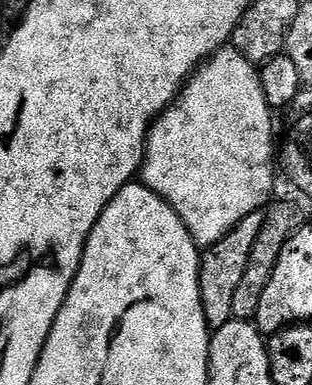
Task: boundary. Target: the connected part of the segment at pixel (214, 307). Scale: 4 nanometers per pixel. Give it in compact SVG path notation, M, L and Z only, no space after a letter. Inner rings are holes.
M259 211L240 219L224 239L215 245L205 246L198 263L200 279L200 303L204 307L204 319L211 330L224 327L234 317L232 299L236 295L236 283L244 279L244 270L248 267L248 255L252 255L252 243L256 243L256 235L260 235L260 227L264 227L265 212Z

